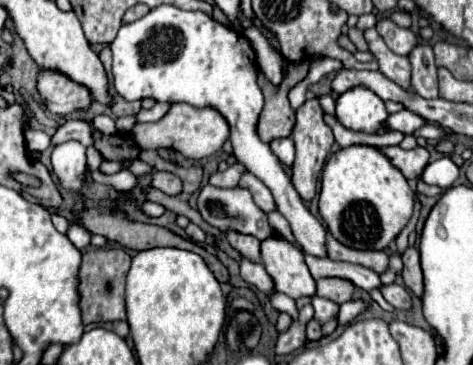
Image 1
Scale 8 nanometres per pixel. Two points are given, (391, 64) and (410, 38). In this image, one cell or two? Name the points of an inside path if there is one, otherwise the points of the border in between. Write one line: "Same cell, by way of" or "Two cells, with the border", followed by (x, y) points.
Two cells, with the border (375, 28), (390, 51), (398, 55), (408, 56)

